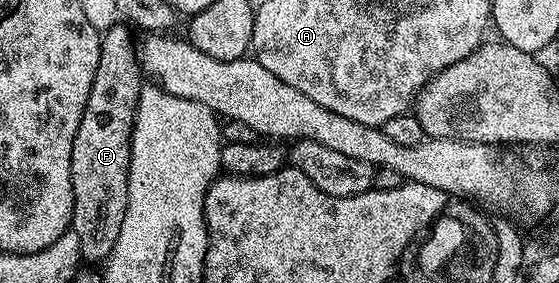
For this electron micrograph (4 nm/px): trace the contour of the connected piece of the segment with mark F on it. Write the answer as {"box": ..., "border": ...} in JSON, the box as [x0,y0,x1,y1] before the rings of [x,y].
{"box":[70,22,145,266],"border":[[[117,22],[108,32],[102,33],[99,41],[99,61],[97,62],[97,74],[93,74],[93,86],[89,90],[89,102],[85,102],[85,110],[81,114],[81,126],[77,126],[77,134],[73,138],[73,154],[71,155],[71,181],[73,182],[73,214],[71,215],[70,231],[77,234],[80,239],[79,253],[88,265],[99,266],[111,255],[113,246],[117,242],[117,234],[121,234],[121,222],[125,218],[127,209],[127,175],[129,174],[129,162],[131,161],[131,128],[135,124],[135,111],[139,105],[139,90],[144,87],[145,80],[141,75],[139,57],[137,55],[136,41],[131,41],[132,29],[126,23]]]}

